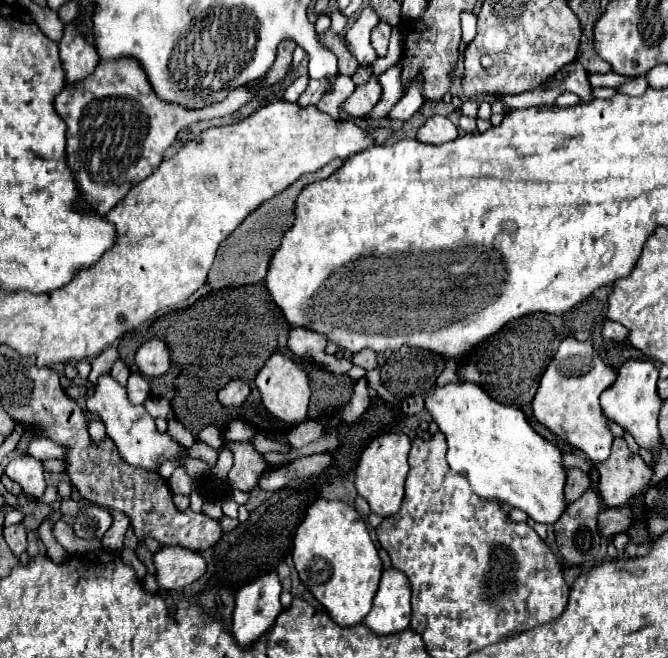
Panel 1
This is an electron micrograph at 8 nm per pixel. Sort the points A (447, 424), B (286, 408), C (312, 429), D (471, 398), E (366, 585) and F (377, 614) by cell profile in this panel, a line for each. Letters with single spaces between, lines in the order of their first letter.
A D
B
C
E
F

